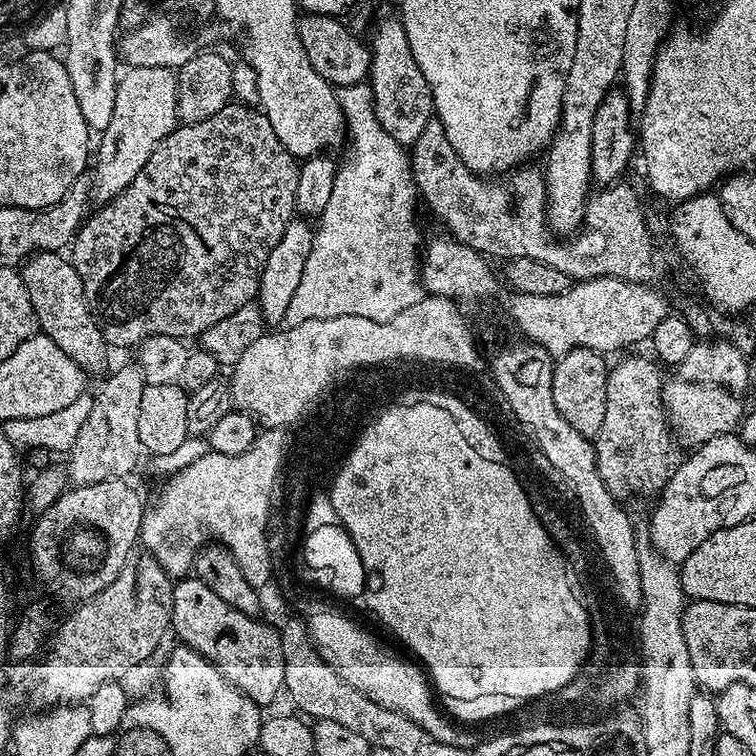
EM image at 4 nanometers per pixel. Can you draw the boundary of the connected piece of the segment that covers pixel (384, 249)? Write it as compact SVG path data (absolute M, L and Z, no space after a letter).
M367 83L339 89L336 97L344 115L348 157L344 164L342 160L337 167L334 191L330 194L326 210L322 210L315 225L310 258L306 258L302 282L298 282L298 291L290 301L289 325L335 316L389 320L411 306L422 292L418 283L418 261L422 256L420 228L416 225L418 193L416 183L412 181L409 153L397 140L390 138L386 130L382 130L378 114L374 114L372 90Z

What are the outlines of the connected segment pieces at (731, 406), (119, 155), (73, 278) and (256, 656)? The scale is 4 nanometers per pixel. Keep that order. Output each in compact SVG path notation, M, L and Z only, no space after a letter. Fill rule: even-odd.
M673 378L669 384L667 381L662 388L664 415L671 431L691 446L705 444L710 442L710 438L721 434L735 433L746 415L746 407L740 400L743 399L727 388L717 388L714 384L695 384L679 378Z
M138 66L128 68L125 73L116 82L114 115L110 117L110 126L99 133L100 145L94 148L94 167L90 172L90 180L91 199L97 205L110 203L118 193L126 190L126 186L134 182L134 174L146 166L146 158L150 158L156 143L178 126L176 72L171 68Z
M37 252L35 256L30 256L24 261L19 274L26 282L26 294L30 294L30 306L34 306L39 331L49 336L54 346L65 351L77 366L84 369L85 373L92 374L100 371L103 373L104 363L108 360L108 352L110 353L110 345L105 342L102 330L92 316L82 290L82 278L78 278L78 270L74 270L71 259L60 252Z
M180 578L172 585L171 631L181 645L206 658L239 692L255 704L267 706L284 686L284 659L280 633L255 615L239 612L218 598L206 582Z

